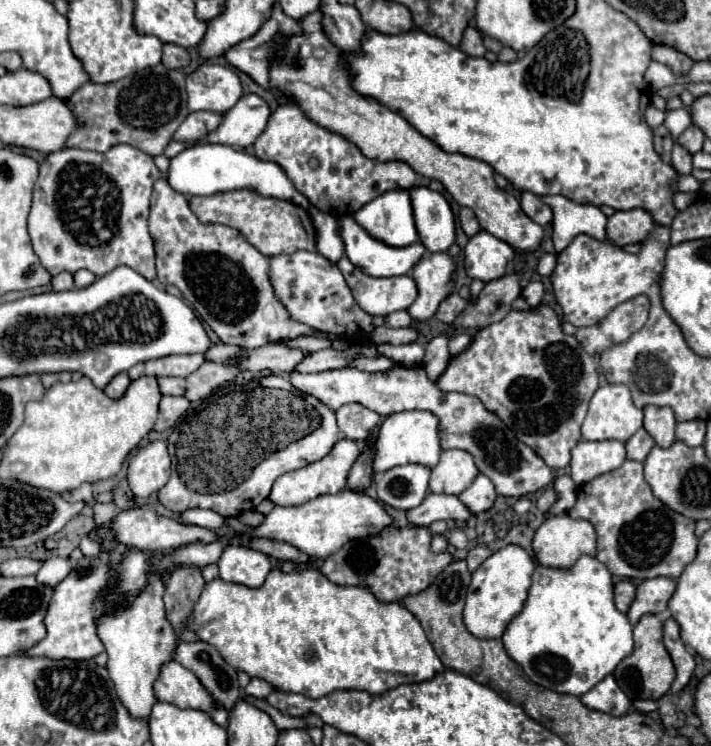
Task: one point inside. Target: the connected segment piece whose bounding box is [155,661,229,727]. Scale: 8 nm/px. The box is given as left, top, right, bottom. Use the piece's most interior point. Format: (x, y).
(177, 685)

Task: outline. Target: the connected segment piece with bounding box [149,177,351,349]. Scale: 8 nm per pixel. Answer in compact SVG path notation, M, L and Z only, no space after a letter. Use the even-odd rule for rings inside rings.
M159 179L153 187L153 197L151 197L151 215L149 215L149 231L151 237L155 239L155 255L157 255L157 279L161 285L175 285L189 305L195 309L199 319L207 323L217 337L223 343L229 345L241 345L241 347L261 347L267 343L277 343L283 339L293 339L301 335L309 337L319 337L319 339L329 339L333 343L333 349L349 349L351 343L347 339L335 339L329 337L327 333L321 333L309 325L303 325L299 321L291 321L291 315L287 313L285 305L275 297L271 279L269 279L269 259L263 257L237 229L231 229L227 225L203 225L195 217L195 213L189 207L189 201L185 195L173 191L167 183L167 179ZM187 259L191 261L191 273L187 275L185 263Z

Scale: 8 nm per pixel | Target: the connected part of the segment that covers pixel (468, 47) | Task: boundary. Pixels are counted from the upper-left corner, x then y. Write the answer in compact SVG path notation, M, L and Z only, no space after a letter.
M467 27L463 33L463 41L459 43L459 49L471 57L483 57L485 47L481 41L481 33L475 27Z

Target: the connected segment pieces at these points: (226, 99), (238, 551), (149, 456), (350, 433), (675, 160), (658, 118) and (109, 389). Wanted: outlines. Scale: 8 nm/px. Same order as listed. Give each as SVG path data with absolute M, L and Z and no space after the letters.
M203 63L187 77L189 111L227 113L243 95L241 81L231 67Z
M231 543L219 557L219 577L229 583L261 587L271 571L269 557L239 543Z
M153 441L141 447L129 461L129 487L137 497L149 497L167 483L169 471L171 459L167 453L167 445L163 441Z
M347 403L337 409L337 425L347 439L367 441L367 437L375 433L379 423L381 415L359 403Z
M679 143L673 145L671 165L677 169L679 175L689 175L691 169L693 169L693 165L691 165L691 153L687 153L687 149L683 149L683 145L679 145Z
M647 107L647 111L645 111L645 119L647 119L647 123L649 123L651 129L657 129L657 127L663 123L665 113L659 111L659 109L655 109L655 107Z
M117 373L117 375L107 383L107 387L105 387L103 391L105 391L109 397L117 399L117 397L121 397L121 395L125 393L125 389L129 387L129 383L131 383L131 379L129 379L127 373Z

